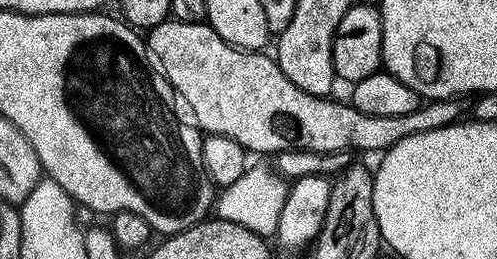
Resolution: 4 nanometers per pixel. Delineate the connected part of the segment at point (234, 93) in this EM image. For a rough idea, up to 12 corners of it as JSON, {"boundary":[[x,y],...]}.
{"boundary":[[206,21],[157,24],[149,50],[200,131],[252,155],[401,144],[293,84]]}

